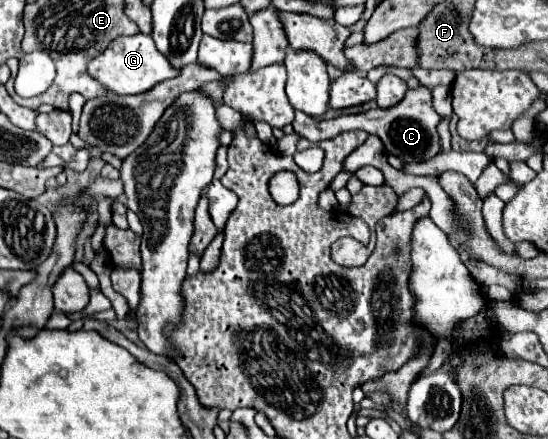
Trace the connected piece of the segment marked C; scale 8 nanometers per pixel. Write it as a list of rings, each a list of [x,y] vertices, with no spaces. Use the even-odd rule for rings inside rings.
[[[419,85],[415,89],[409,89],[407,95],[403,97],[403,101],[399,105],[395,105],[393,109],[373,109],[373,111],[359,113],[359,115],[341,115],[331,121],[319,121],[301,111],[295,111],[293,129],[295,129],[295,133],[299,133],[299,137],[309,139],[309,141],[333,139],[335,135],[339,135],[343,131],[363,129],[371,135],[377,135],[383,141],[387,153],[399,157],[405,163],[417,163],[417,161],[427,161],[441,151],[441,141],[439,141],[439,133],[437,133],[439,121],[441,121],[441,117],[437,117],[435,109],[431,105],[431,89],[425,85]]]

